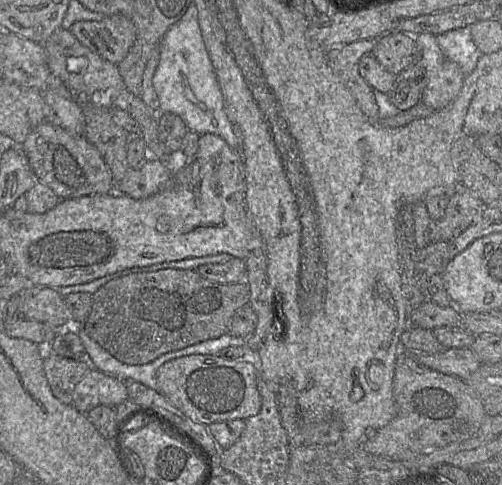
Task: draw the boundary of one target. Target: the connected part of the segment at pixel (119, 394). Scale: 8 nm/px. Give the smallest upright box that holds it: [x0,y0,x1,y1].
[72,368,128,414]

